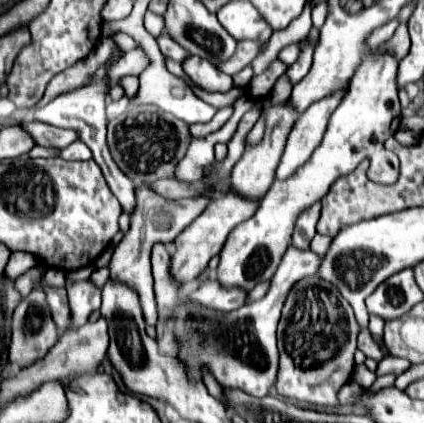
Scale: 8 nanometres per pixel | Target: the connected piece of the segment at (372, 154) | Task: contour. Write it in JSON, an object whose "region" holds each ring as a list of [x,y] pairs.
{"region":[[[367,51],[351,79],[347,95],[331,115],[323,141],[315,149],[311,159],[301,165],[287,181],[275,179],[271,189],[261,199],[255,215],[249,217],[245,225],[237,225],[237,229],[233,229],[233,233],[229,235],[221,251],[221,263],[217,269],[217,279],[225,287],[237,285],[251,291],[259,281],[271,279],[281,263],[281,255],[291,245],[291,235],[299,215],[321,201],[339,177],[353,173],[365,157],[371,159],[367,177],[373,183],[391,185],[399,179],[399,159],[395,153],[389,153],[383,147],[385,139],[393,137],[401,123],[401,107],[395,83],[397,65],[397,59],[393,59],[391,55],[373,57],[371,51]]]}

